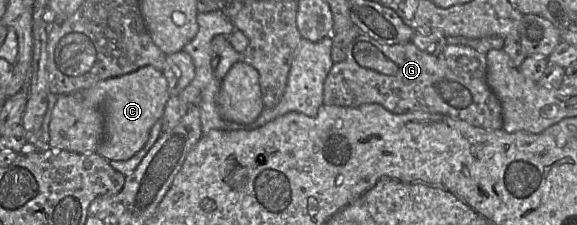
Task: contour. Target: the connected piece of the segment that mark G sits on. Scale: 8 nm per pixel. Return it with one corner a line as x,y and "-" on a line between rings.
365,34
358,35
347,47
346,59
334,63
324,82
323,104
358,107
380,104
394,114
427,112
450,116
486,130
499,130
503,126
502,105
487,83
487,57
477,50
448,44
437,55
424,52
412,42
381,44

